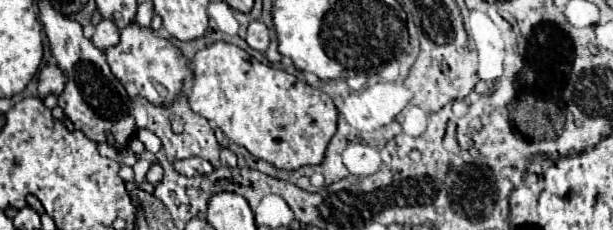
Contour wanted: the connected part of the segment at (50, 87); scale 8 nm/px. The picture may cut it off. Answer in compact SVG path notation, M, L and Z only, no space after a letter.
M48 64L40 70L40 76L38 76L38 96L40 98L46 98L48 94L58 96L64 90L64 86L66 86L66 76L58 66Z

